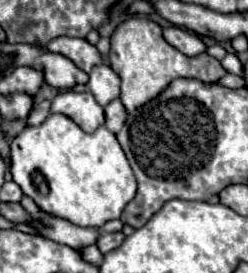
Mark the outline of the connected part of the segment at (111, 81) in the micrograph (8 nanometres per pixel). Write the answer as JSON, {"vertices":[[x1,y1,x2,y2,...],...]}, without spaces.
{"vertices":[[98,64,90,72,88,90,94,94,94,98,100,106,106,106,112,98,120,96,120,78,110,66]]}

